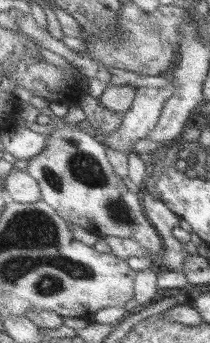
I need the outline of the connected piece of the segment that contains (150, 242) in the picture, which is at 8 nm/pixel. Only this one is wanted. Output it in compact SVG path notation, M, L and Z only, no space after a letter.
M59 124L47 136L46 148L42 154L29 161L28 171L41 183L42 200L50 203L50 206L53 206L71 225L83 226L97 235L138 240L142 248L148 250L152 257L157 257L162 252L162 248L165 249L161 232L146 214L142 195L132 192L126 186L124 179L113 167L113 161L109 157L109 148L104 142L100 142L96 135L81 130L76 125Z

